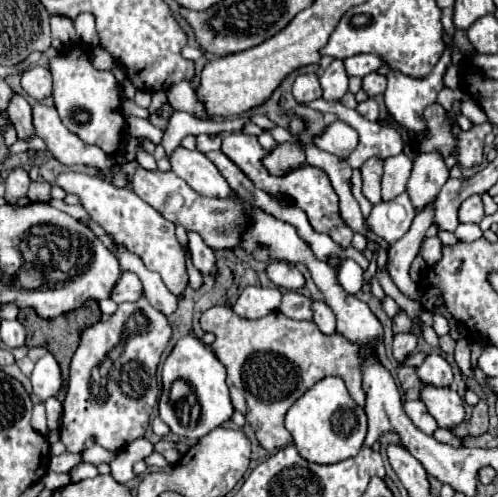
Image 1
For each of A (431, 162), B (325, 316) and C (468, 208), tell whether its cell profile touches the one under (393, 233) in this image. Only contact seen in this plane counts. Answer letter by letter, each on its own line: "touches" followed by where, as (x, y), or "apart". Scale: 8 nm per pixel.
A: touches (410, 200)
B: apart
C: apart

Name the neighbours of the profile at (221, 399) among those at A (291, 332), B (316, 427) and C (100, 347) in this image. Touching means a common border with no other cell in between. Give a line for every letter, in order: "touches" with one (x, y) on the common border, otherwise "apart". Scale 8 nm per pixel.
A: touches (225, 378)
B: apart
C: touches (158, 399)

